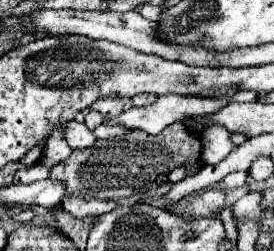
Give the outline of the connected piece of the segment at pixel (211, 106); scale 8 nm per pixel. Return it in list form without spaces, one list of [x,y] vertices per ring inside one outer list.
[[[236,90],[228,92],[222,98],[198,98],[198,96],[160,96],[154,104],[144,108],[130,108],[118,116],[104,116],[104,124],[120,124],[128,130],[140,128],[148,134],[158,134],[166,126],[182,120],[184,116],[208,116],[228,104],[228,98]]]

